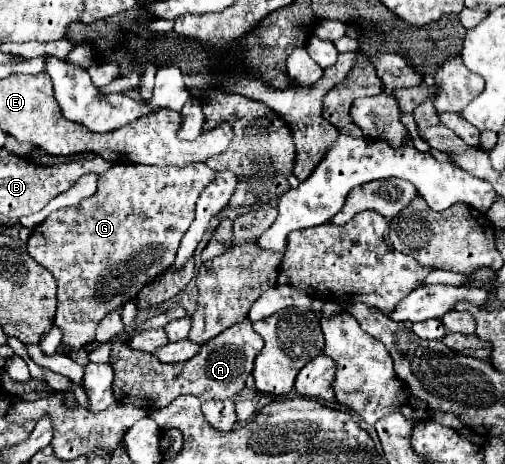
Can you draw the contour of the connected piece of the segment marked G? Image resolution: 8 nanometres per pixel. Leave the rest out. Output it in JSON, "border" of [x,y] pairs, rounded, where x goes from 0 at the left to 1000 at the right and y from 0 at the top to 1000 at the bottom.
{"border":[[[226,353],[218,366],[194,379],[194,414],[186,422],[162,431],[154,444],[111,453],[63,496],[55,547],[79,573],[91,573],[115,612],[115,668],[107,681],[107,703],[123,716],[119,746],[127,746],[135,759],[150,759],[178,741],[186,733],[190,703],[210,677],[269,642],[297,603],[345,569],[352,526],[384,474],[384,435],[408,397],[424,388],[424,375],[428,371],[408,353],[364,362]]]}

